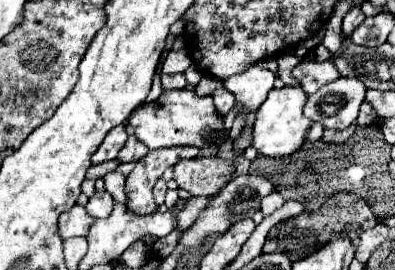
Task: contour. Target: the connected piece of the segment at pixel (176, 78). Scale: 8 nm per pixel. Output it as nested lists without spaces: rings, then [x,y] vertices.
[[[161,74],[161,82],[163,82],[163,90],[181,90],[185,88],[185,74]]]

